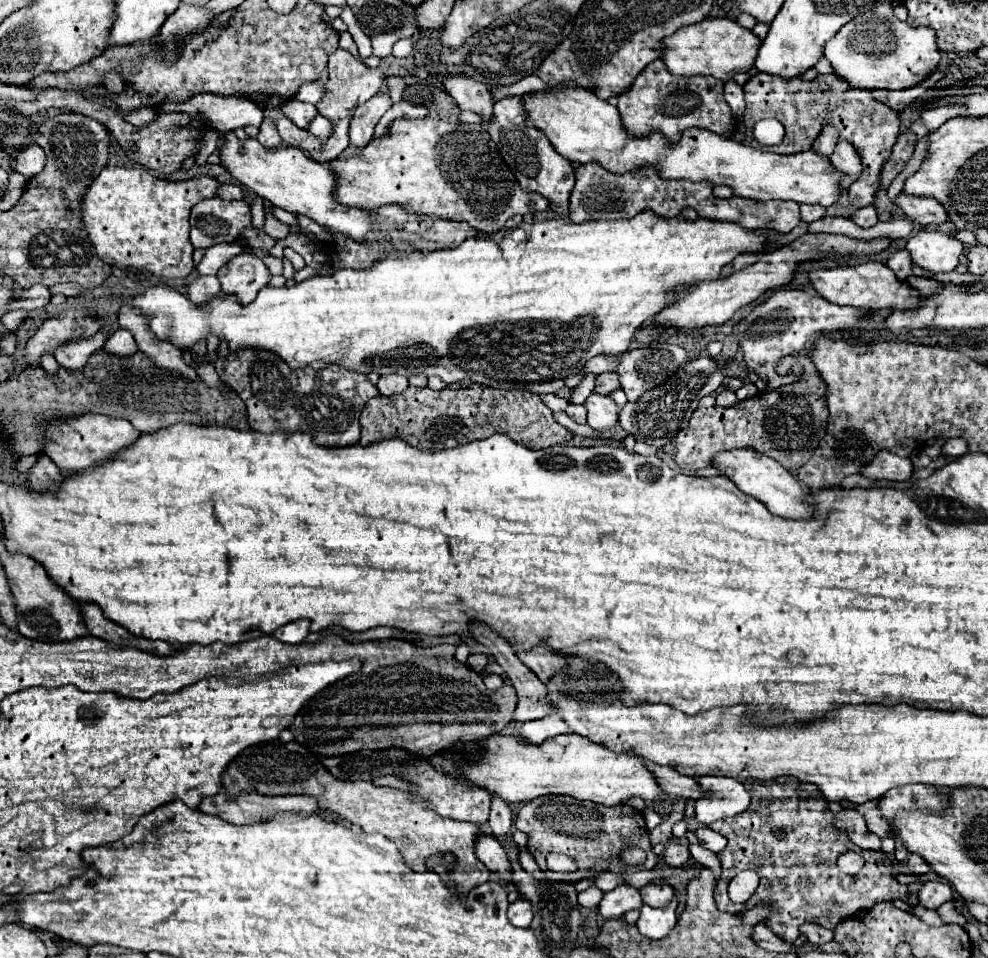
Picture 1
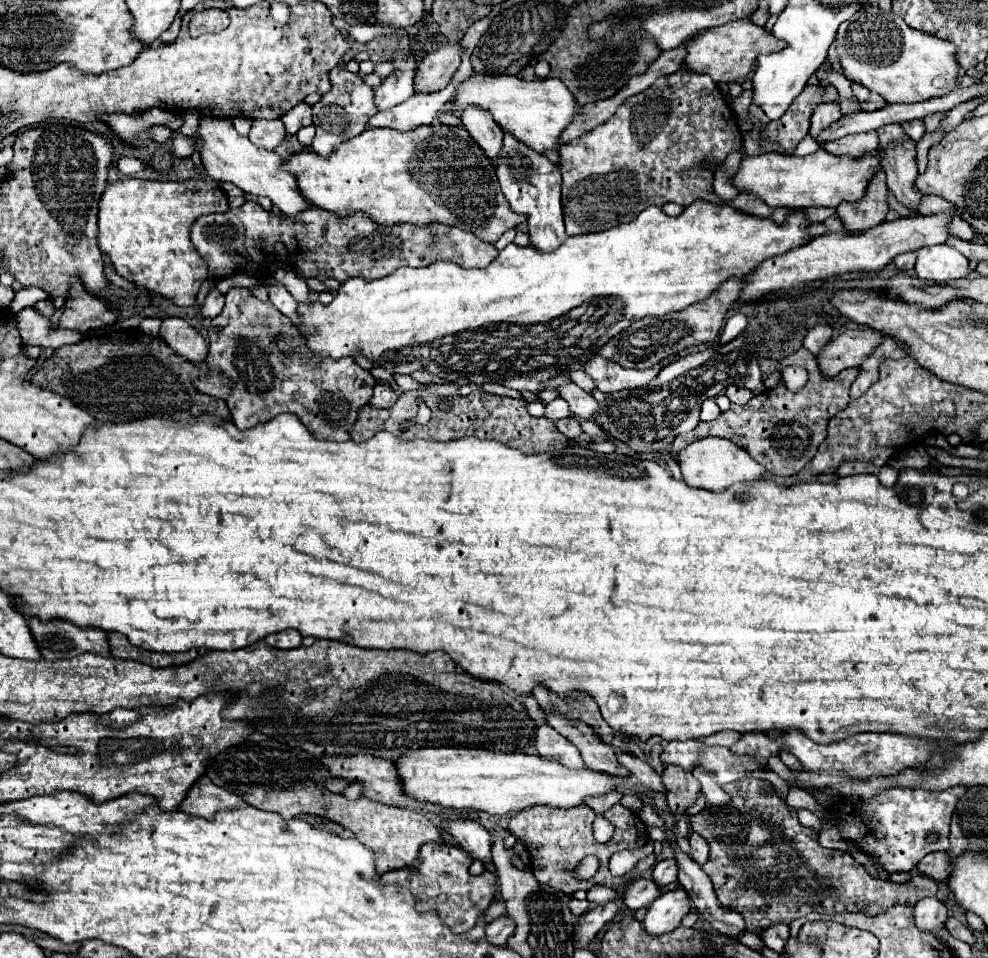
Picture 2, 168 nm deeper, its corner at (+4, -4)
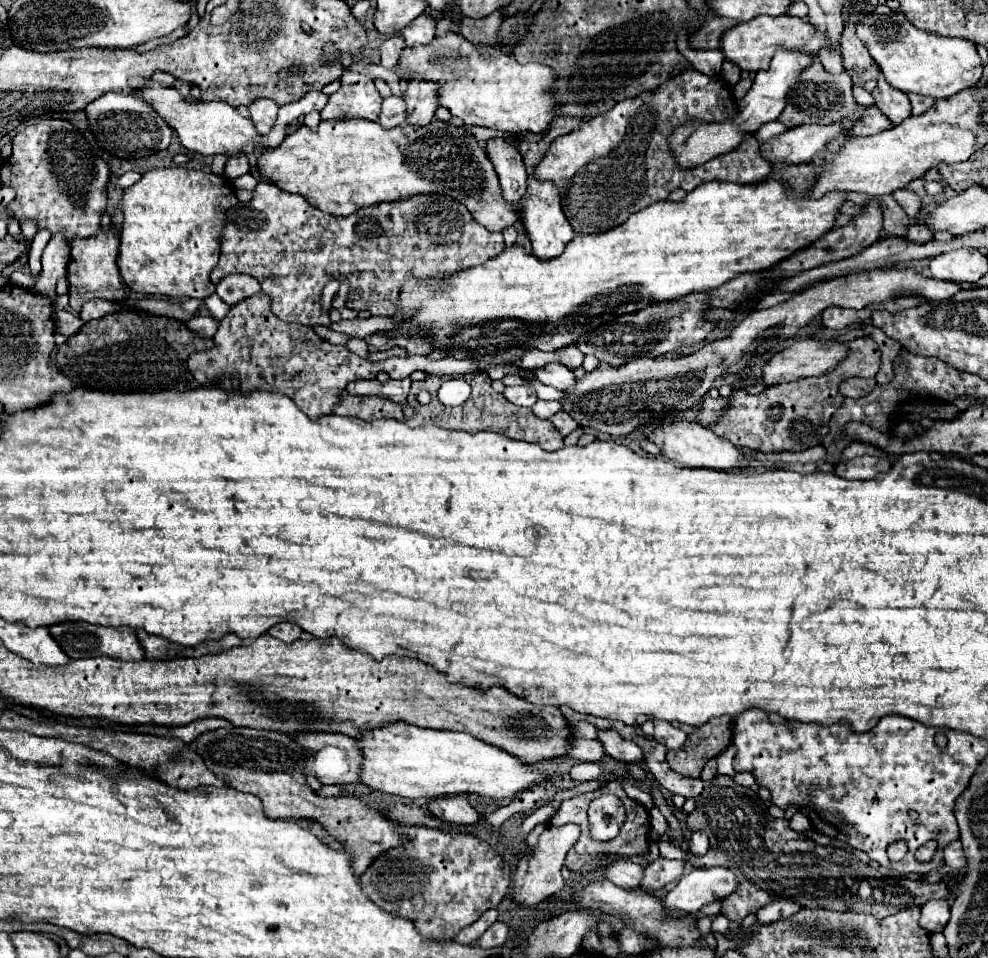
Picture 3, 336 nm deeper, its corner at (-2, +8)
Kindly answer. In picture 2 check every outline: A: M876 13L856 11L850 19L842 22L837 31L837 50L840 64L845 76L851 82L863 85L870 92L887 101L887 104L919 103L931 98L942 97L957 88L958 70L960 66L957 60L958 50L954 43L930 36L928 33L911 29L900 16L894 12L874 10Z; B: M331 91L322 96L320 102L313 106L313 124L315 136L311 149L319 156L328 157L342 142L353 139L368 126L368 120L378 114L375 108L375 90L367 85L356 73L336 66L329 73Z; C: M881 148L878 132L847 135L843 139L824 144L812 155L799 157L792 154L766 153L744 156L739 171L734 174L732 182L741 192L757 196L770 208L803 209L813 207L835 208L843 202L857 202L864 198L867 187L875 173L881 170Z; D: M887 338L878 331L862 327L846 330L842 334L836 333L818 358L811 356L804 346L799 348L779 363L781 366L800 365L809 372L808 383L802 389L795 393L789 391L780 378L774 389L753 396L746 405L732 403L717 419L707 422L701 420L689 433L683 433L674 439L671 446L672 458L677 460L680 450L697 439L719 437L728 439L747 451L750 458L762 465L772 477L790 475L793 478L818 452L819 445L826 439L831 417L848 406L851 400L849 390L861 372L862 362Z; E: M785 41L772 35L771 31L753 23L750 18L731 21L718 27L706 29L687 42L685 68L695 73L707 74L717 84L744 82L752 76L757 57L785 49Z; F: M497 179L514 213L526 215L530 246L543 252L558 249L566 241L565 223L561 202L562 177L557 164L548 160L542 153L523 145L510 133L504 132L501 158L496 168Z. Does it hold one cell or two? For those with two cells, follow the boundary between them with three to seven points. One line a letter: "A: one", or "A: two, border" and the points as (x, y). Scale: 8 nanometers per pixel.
A: one
B: one
C: two, border (822, 148), (835, 155), (852, 156), (860, 156), (876, 147), (878, 148)
D: two, border (817, 358), (817, 368), (826, 377), (836, 376), (845, 368), (852, 366), (860, 367)
E: one
F: one

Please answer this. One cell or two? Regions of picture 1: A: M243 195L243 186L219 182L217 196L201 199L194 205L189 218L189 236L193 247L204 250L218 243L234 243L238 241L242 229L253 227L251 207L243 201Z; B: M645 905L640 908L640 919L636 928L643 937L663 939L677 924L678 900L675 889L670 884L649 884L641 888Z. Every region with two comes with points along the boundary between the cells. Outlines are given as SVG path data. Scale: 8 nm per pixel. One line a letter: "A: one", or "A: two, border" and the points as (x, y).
A: two, border (216, 196), (223, 200), (242, 200)
B: two, border (675, 898), (660, 907), (654, 907), (649, 904), (645, 905)

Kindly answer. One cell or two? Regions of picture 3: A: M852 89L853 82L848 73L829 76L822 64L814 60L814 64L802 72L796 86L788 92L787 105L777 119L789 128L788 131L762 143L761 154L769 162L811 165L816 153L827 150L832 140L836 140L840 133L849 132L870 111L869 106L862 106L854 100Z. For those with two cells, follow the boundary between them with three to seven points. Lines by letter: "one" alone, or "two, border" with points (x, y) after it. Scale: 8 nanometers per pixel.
A: two, border (858, 103), (851, 113), (838, 120), (823, 124), (802, 123), (789, 128)

